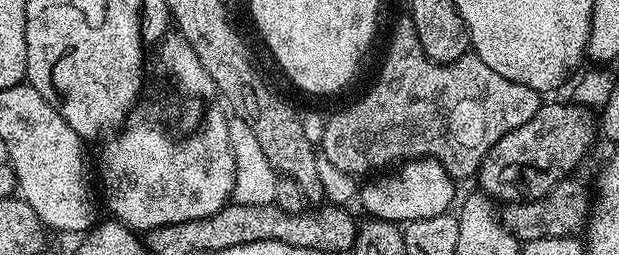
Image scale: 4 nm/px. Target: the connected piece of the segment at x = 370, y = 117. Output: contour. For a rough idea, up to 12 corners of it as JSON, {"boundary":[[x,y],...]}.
{"boundary":[[411,19],[372,89],[324,124],[344,178],[436,160],[475,177],[541,93],[469,54],[426,58]]}

